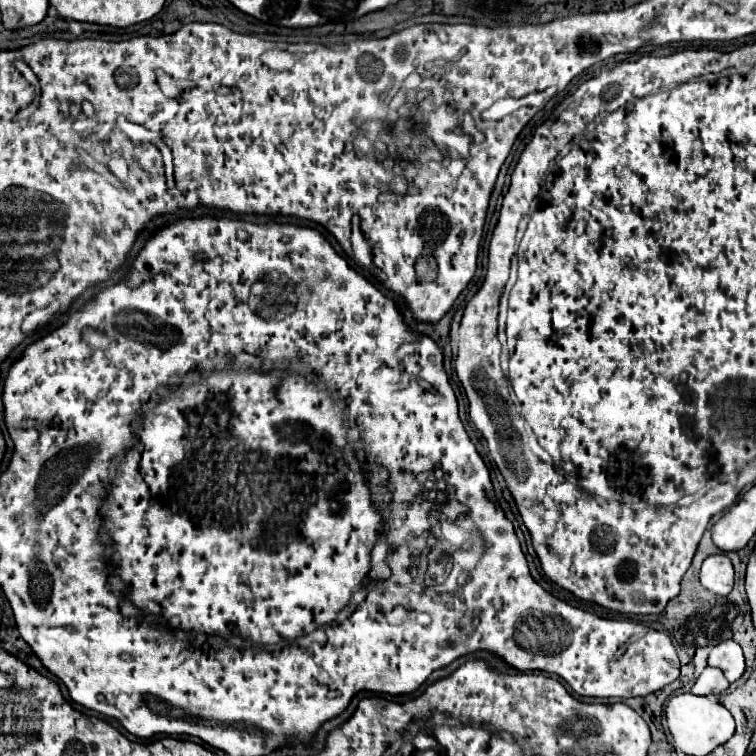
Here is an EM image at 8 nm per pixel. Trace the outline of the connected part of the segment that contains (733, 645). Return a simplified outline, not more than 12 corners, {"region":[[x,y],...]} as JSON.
{"region":[[725,640],[709,654],[709,666],[723,670],[729,682],[745,672],[743,650]]}

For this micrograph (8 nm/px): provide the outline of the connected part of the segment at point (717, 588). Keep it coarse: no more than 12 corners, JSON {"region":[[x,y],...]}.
{"region":[[725,554],[705,558],[701,584],[727,596],[733,588],[733,564]]}

